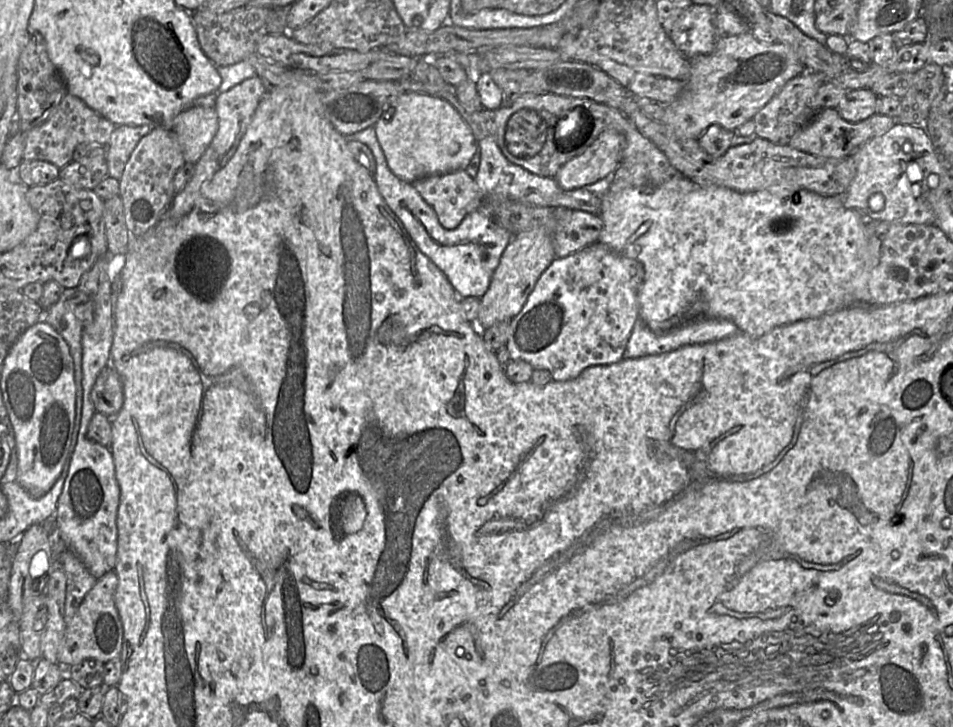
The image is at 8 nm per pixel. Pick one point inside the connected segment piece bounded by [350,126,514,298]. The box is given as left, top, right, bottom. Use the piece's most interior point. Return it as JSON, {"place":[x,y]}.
{"place":[468,254]}

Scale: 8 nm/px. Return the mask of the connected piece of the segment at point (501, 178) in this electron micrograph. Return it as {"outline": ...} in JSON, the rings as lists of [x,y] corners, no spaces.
{"outline":[[[493,137],[483,138],[477,141],[477,145],[480,151],[480,164],[474,181],[483,192],[486,201],[514,201],[531,206],[564,207],[596,215],[600,214],[602,205],[601,197],[587,188],[564,190],[552,177],[533,174],[511,163],[502,154]]]}

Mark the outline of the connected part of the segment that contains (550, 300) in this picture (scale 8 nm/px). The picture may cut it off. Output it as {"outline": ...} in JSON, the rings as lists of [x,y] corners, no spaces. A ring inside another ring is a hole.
{"outline":[[[594,242],[585,248],[566,257],[556,257],[537,280],[521,310],[510,320],[506,347],[511,360],[525,361],[533,369],[546,369],[551,373],[552,380],[568,381],[579,376],[584,370],[592,366],[610,365],[622,360],[624,351],[636,321],[639,318],[639,291],[643,279],[643,267],[636,260],[624,257],[605,244]]]}

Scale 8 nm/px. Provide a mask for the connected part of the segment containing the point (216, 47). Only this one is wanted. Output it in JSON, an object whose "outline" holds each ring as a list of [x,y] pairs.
{"outline":[[[200,7],[192,14],[201,49],[215,66],[229,66],[244,60],[256,51],[260,40],[267,35],[268,7],[241,7],[226,12],[214,12]]]}

